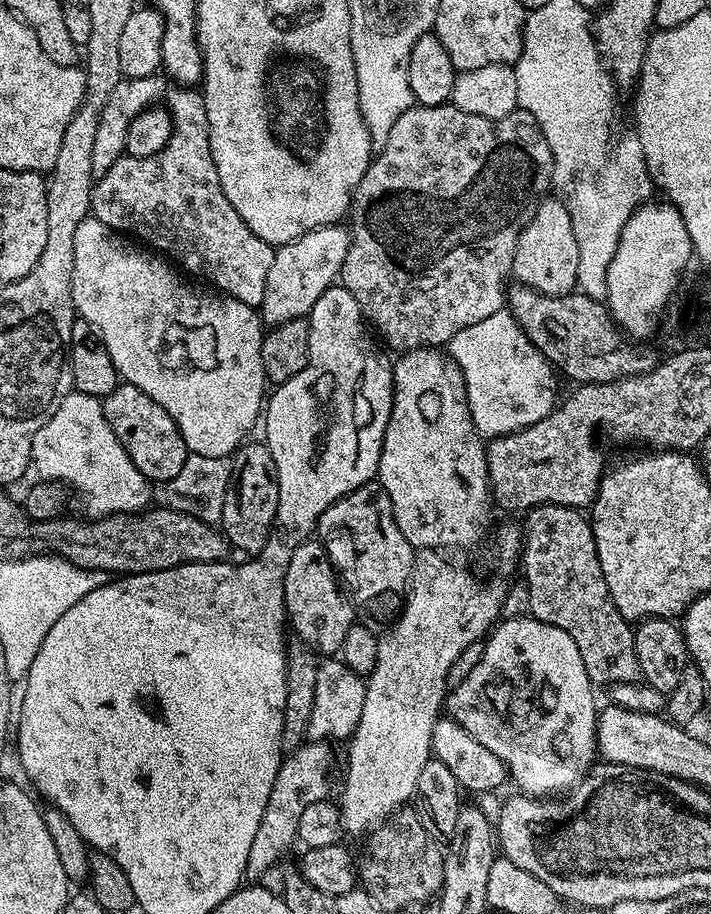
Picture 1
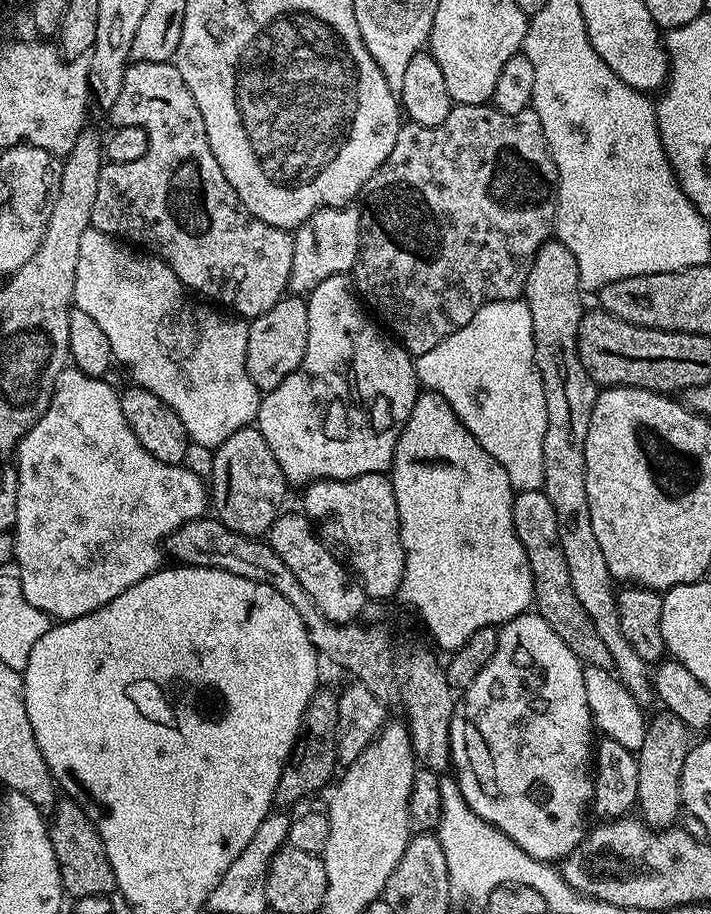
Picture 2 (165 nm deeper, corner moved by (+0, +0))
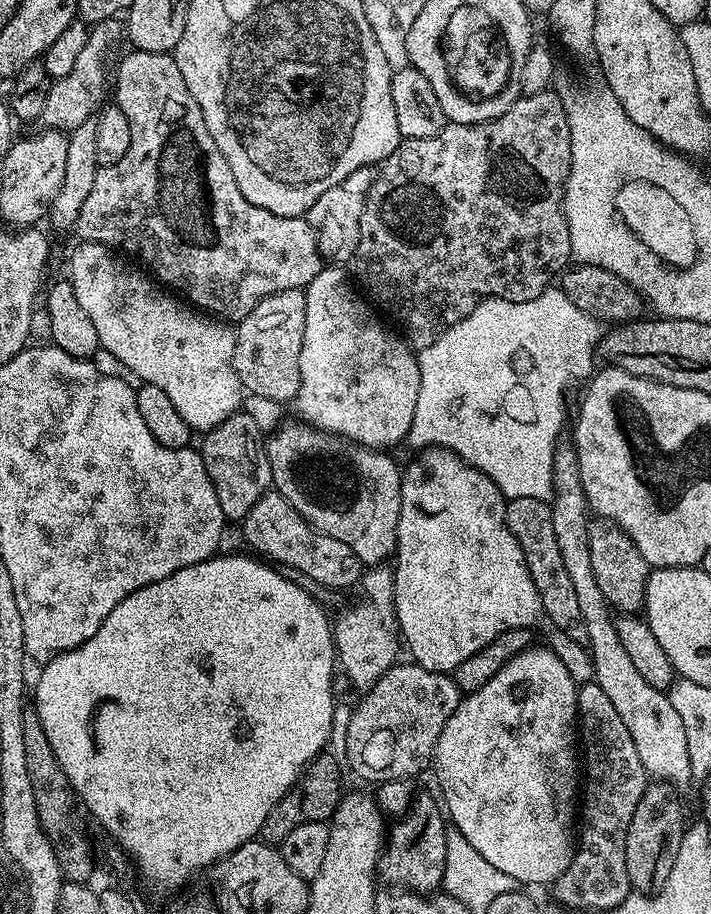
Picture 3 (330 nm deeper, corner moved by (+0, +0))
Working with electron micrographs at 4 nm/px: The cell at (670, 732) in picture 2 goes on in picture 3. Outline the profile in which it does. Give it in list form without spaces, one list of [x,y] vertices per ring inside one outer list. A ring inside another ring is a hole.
[[[663,782],[651,783],[631,819],[626,838],[626,868],[629,885],[639,893],[659,891],[673,869],[686,821],[682,808],[671,785]]]

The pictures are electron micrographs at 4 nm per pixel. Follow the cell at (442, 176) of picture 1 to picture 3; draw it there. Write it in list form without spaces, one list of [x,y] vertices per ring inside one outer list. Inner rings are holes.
[[[556,90],[521,95],[520,99],[515,100],[510,106],[510,110],[506,110],[506,114],[481,124],[448,122],[445,123],[443,130],[430,138],[401,139],[399,146],[379,165],[380,173],[377,174],[376,181],[369,186],[368,192],[363,193],[364,209],[360,219],[358,246],[354,257],[357,276],[355,279],[358,284],[358,279],[360,279],[359,287],[377,305],[380,303],[400,323],[399,331],[402,333],[403,339],[407,340],[409,345],[416,350],[434,346],[434,342],[438,342],[438,338],[447,328],[462,322],[462,318],[469,316],[480,305],[481,300],[491,298],[509,300],[519,304],[532,300],[538,294],[545,292],[551,285],[548,283],[556,275],[557,279],[569,267],[570,261],[573,259],[570,230],[564,213],[564,183],[568,180],[571,161],[570,126],[564,104],[560,101],[560,92]]]

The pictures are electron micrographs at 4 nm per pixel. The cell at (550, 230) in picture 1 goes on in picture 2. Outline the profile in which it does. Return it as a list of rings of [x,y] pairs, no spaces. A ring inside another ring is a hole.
[[[548,239],[538,250],[534,266],[530,266],[530,278],[526,278],[523,295],[534,326],[534,358],[546,398],[542,490],[546,498],[550,498],[550,506],[554,506],[554,518],[558,518],[558,542],[566,558],[566,570],[570,570],[570,586],[574,586],[574,595],[578,602],[582,602],[586,614],[590,614],[590,622],[594,622],[594,630],[598,630],[602,642],[606,642],[612,668],[622,686],[634,694],[640,705],[648,706],[654,700],[650,665],[638,658],[638,653],[622,635],[622,622],[618,622],[616,605],[617,589],[610,574],[610,566],[606,566],[602,546],[598,546],[598,538],[594,535],[594,526],[590,522],[590,502],[586,498],[586,430],[590,430],[590,414],[594,414],[598,386],[590,378],[586,366],[582,366],[578,351],[580,323],[586,311],[583,298],[574,254],[566,250],[561,240]]]

